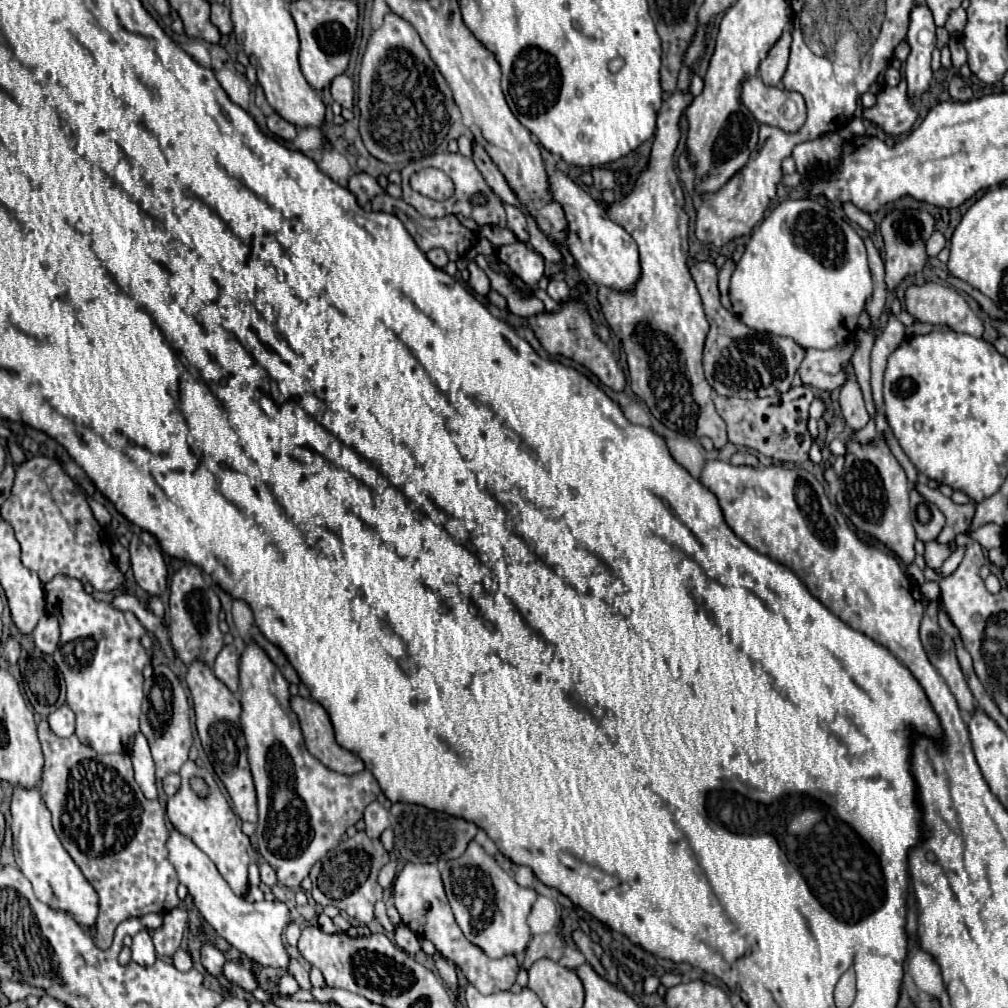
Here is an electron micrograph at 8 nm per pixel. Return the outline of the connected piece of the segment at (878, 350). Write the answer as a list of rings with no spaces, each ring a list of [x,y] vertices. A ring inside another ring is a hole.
[[[889,316],[887,326],[879,334],[871,350],[871,390],[873,390],[873,402],[877,410],[881,410],[883,406],[881,390],[883,390],[883,372],[885,372],[887,356],[901,344],[903,338],[905,338],[905,326],[895,316]]]

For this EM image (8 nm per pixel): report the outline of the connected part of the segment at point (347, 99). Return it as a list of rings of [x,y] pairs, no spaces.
[[[339,74],[337,78],[333,78],[329,90],[335,102],[339,102],[343,108],[353,110],[353,82],[347,74]]]

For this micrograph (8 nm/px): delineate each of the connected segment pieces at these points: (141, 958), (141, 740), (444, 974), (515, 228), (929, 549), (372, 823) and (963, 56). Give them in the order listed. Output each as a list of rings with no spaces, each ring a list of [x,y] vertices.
[[[143,928],[133,936],[133,944],[131,944],[131,954],[133,960],[141,966],[151,966],[155,962],[155,948],[153,948],[153,940],[151,934]]]
[[[139,732],[135,736],[133,748],[131,748],[131,760],[135,768],[135,780],[141,786],[143,794],[153,800],[157,798],[157,784],[155,784],[155,764],[149,752],[149,744],[145,742],[145,736]]]
[[[435,954],[435,960],[437,960],[437,970],[439,970],[439,974],[441,974],[441,978],[445,980],[445,984],[449,986],[449,990],[459,998],[459,988],[457,988],[457,974],[455,974],[455,966],[449,962],[449,960],[445,960],[445,958],[441,958],[441,956],[437,956]]]
[[[503,204],[503,208],[505,208],[505,212],[507,212],[509,230],[517,236],[517,240],[527,242],[529,234],[527,234],[527,218],[525,218],[525,214],[523,214],[517,206],[511,206],[511,204]]]
[[[927,542],[925,544],[925,562],[929,568],[939,570],[943,566],[943,562],[955,552],[957,544],[941,544],[941,542]]]
[[[371,802],[367,808],[365,808],[365,816],[363,816],[367,828],[367,836],[377,840],[381,836],[381,832],[385,828],[389,828],[389,812],[379,804],[379,802]]]
[[[951,38],[949,48],[951,48],[951,62],[953,62],[953,66],[963,66],[967,62],[967,52],[961,46],[961,42],[957,38]]]

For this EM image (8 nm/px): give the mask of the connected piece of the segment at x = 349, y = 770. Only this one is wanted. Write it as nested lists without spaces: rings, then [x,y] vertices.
[[[291,696],[291,710],[299,718],[307,750],[327,768],[339,774],[357,774],[365,768],[361,758],[357,758],[357,754],[341,748],[335,742],[329,714],[319,702],[311,698]]]

